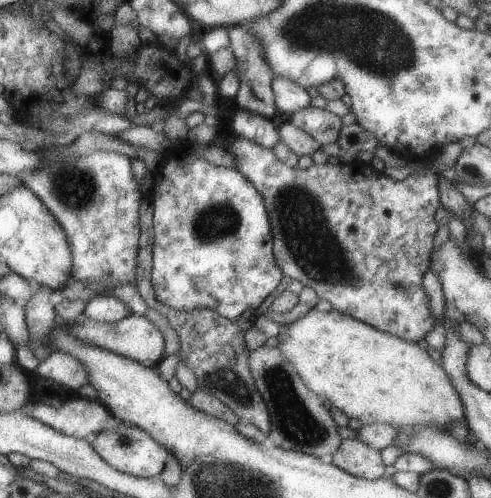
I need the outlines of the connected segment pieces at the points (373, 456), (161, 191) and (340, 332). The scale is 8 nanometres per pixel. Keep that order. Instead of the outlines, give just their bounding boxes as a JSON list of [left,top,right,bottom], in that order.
[[332,436,385,481],[150,147,284,319],[276,308,467,427]]

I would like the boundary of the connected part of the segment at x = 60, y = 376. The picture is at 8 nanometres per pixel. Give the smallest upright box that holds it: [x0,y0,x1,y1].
[37,350,90,391]

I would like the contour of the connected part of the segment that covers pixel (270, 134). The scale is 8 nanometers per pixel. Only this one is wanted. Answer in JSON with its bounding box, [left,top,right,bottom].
[230,108,280,150]

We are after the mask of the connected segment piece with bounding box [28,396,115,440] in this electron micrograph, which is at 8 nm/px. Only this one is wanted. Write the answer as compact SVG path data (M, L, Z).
M82 396L67 400L60 408L40 402L31 404L28 414L59 433L75 436L76 440L84 440L88 434L97 435L103 424L115 417L99 400Z

